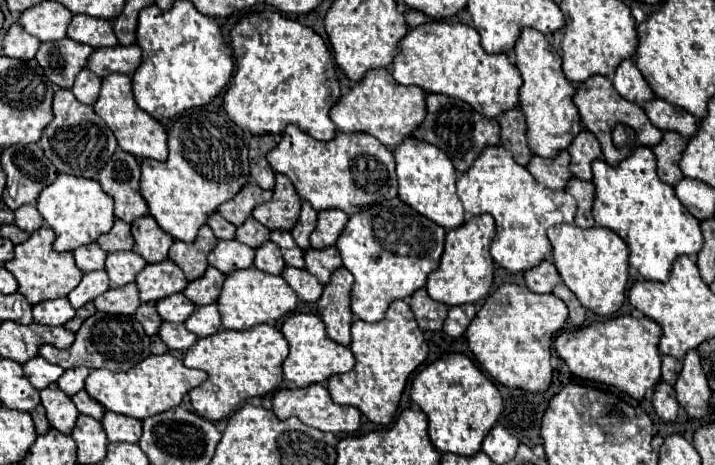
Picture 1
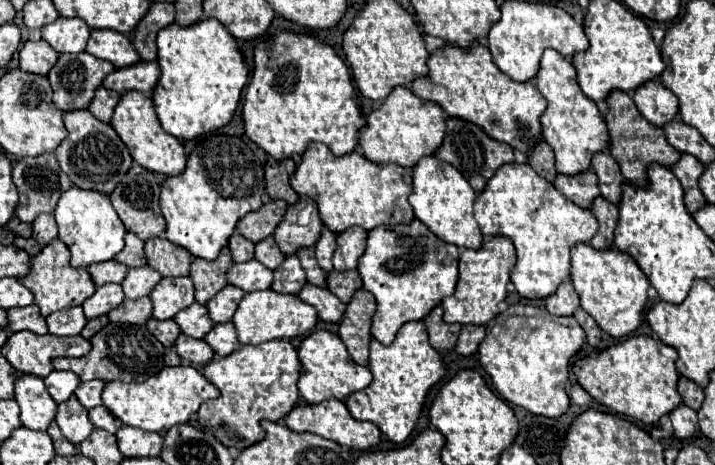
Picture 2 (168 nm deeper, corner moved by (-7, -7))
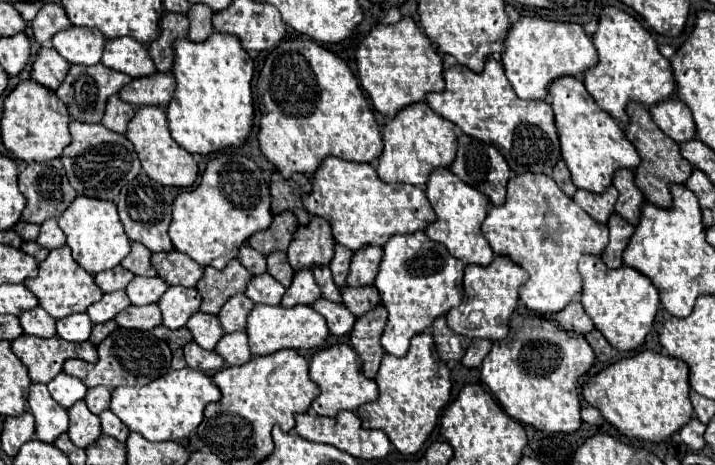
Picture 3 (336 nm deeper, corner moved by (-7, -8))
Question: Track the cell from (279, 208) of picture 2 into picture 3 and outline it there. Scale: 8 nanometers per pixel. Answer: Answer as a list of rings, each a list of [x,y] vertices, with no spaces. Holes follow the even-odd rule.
[[[283,211],[283,213],[273,217],[273,221],[267,229],[257,231],[255,235],[251,235],[249,245],[263,255],[269,255],[271,251],[277,251],[277,249],[285,251],[297,225],[299,223],[297,223],[295,215],[291,211]]]

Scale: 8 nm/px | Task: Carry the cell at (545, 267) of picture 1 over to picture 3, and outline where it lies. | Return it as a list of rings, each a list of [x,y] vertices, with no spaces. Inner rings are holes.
[[[571,301],[565,309],[561,309],[557,315],[555,315],[555,321],[567,329],[567,331],[577,331],[581,335],[589,333],[593,329],[593,321],[589,319],[589,315],[585,313],[581,301]]]

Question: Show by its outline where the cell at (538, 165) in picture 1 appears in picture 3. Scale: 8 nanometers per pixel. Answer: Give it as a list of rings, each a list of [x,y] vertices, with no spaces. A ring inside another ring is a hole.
[[[609,185],[603,193],[591,193],[585,189],[577,189],[573,201],[595,221],[607,223],[607,217],[613,213],[613,205],[617,201],[617,189]]]

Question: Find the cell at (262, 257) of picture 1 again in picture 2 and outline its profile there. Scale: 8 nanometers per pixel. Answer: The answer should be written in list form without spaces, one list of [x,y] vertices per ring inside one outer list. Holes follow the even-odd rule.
[[[287,256],[283,264],[275,270],[273,292],[277,294],[299,294],[303,284],[307,284],[307,276],[299,264],[297,256]]]

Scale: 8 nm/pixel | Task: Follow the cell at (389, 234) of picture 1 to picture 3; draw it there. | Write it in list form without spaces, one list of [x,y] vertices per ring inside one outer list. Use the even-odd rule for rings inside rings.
[[[423,231],[413,235],[393,235],[383,245],[383,259],[375,277],[375,287],[387,309],[387,323],[381,345],[387,353],[401,357],[409,349],[415,333],[431,327],[433,319],[445,315],[463,299],[463,263],[447,253],[447,249],[431,241]]]

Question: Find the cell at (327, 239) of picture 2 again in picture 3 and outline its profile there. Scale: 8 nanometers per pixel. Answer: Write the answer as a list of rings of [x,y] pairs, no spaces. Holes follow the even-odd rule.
[[[335,243],[333,251],[335,251],[335,255],[333,255],[331,263],[329,263],[329,269],[333,273],[335,285],[337,287],[343,287],[345,285],[345,277],[347,277],[347,265],[351,261],[351,253],[353,251],[347,249],[347,247],[343,247],[343,245],[339,245],[339,243]]]

